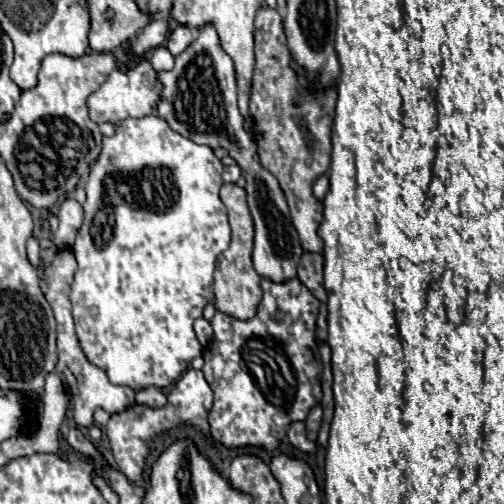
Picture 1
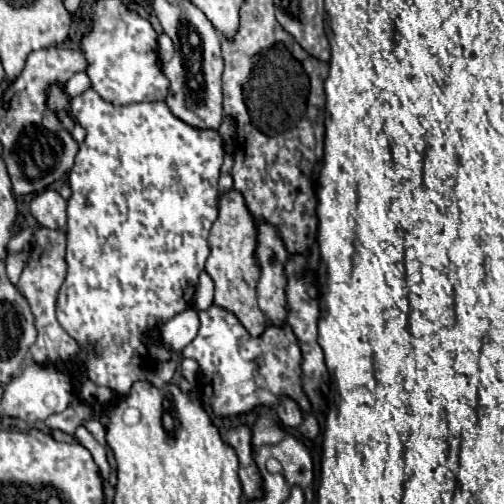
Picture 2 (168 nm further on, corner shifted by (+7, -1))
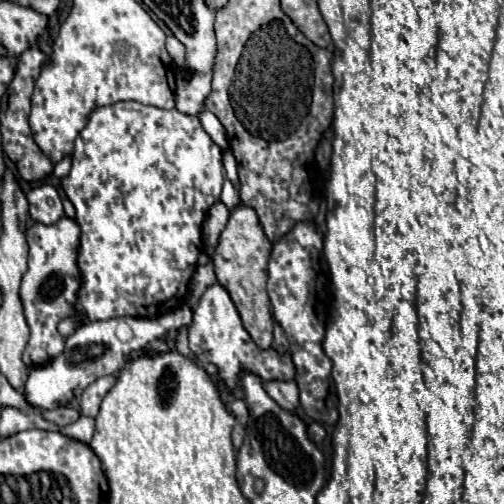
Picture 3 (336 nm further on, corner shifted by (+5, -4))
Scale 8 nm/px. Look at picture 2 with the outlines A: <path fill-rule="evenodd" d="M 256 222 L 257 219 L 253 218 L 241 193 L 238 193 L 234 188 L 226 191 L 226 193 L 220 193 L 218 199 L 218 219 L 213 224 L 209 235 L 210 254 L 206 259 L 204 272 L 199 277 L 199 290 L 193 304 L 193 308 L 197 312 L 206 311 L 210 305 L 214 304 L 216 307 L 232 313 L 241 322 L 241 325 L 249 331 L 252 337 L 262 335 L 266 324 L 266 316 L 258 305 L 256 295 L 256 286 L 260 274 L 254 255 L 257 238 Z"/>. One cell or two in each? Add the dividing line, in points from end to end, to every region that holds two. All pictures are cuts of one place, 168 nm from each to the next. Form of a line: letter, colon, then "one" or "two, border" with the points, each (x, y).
A: two, border (204, 271), (213, 284), (214, 303)

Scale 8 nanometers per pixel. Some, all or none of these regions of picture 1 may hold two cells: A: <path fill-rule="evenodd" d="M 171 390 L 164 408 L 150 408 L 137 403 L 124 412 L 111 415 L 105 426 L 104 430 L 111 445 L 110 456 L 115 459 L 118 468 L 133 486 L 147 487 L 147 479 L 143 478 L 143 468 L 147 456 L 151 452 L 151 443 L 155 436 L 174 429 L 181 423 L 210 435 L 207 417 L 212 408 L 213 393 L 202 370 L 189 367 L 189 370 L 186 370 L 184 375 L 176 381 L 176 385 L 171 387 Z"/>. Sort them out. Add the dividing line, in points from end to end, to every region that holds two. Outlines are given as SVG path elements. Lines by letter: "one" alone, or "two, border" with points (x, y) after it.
A: one

